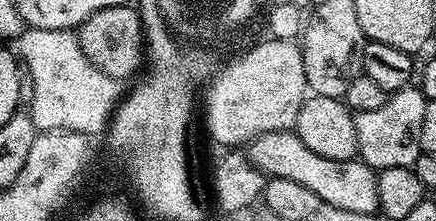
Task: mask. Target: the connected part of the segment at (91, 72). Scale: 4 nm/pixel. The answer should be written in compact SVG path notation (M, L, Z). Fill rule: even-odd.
M27 27L19 36L17 46L22 64L29 75L33 75L33 103L29 112L36 130L64 129L70 133L92 135L108 128L108 121L121 100L120 82L89 63L72 30Z

